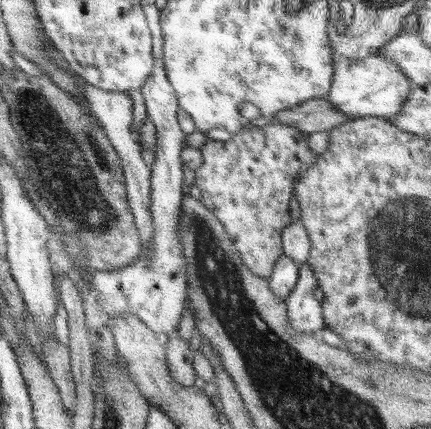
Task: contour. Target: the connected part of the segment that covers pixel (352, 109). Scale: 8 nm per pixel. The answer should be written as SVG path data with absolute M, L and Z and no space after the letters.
M333 51L331 54L334 74L332 84L326 99L348 117L384 117L396 116L402 112L402 104L410 96L413 89L410 79L404 76L400 65L380 57L380 55L367 56L366 58L352 61L342 54Z

